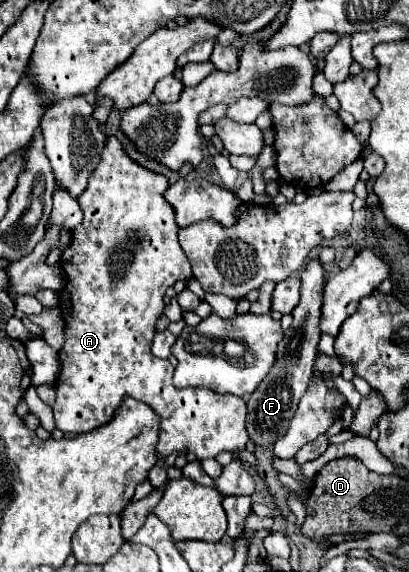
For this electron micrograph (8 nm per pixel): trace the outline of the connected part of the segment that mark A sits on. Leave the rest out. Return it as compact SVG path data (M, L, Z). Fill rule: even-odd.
M107 136L105 140L105 146L103 146L103 152L101 152L101 160L95 168L95 172L89 176L89 184L85 188L85 192L77 198L81 210L83 210L83 222L73 228L73 238L69 242L69 246L63 250L61 254L61 260L59 264L63 264L63 272L67 276L67 284L65 288L59 292L59 308L61 308L61 314L65 318L65 344L59 352L59 358L61 358L61 374L57 378L57 400L53 404L53 414L55 414L55 424L61 432L73 432L73 434L81 434L81 432L89 432L93 428L99 428L103 424L107 424L107 420L113 418L113 412L115 408L121 404L123 396L131 396L131 398L137 398L139 402L145 402L149 404L157 414L161 414L161 438L159 438L159 458L161 456L167 456L169 452L175 452L175 450L189 450L193 452L199 460L201 458L215 458L219 452L223 450L229 450L229 452L239 452L245 448L245 444L251 440L249 438L249 432L247 432L247 406L245 406L245 400L243 398L237 398L233 394L219 394L219 392L213 392L209 388L175 388L173 386L173 366L169 360L161 360L157 356L151 354L151 340L155 336L155 322L157 318L161 316L163 312L163 296L165 296L165 290L169 286L173 286L177 280L191 280L193 274L191 274L191 264L187 260L187 256L183 254L179 242L177 242L177 232L179 232L179 226L177 226L177 220L175 220L175 210L173 206L165 200L163 192L169 188L169 180L165 174L157 174L157 172L151 172L147 170L145 166L137 164L135 160L131 160L125 152L125 148L121 146L121 142L117 140L117 136Z

